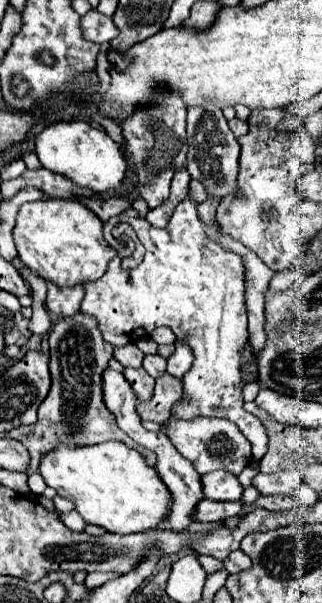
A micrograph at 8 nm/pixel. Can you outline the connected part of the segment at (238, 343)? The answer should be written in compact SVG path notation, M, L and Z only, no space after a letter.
M185 198L173 212L169 224L165 228L153 228L143 218L129 218L127 214L117 214L103 224L103 236L113 248L118 242L111 234L112 228L119 222L127 222L137 232L141 244L145 246L145 260L133 270L121 270L121 258L117 255L108 264L105 274L99 280L83 284L85 295L81 302L81 310L89 312L99 320L99 328L103 332L105 342L111 346L125 346L137 342L141 338L151 336L155 326L169 326L177 338L187 338L187 344L193 348L195 362L183 378L183 396L173 406L171 414L177 418L195 418L195 416L223 416L237 424L243 436L253 446L253 458L261 460L267 452L267 434L261 420L243 410L241 396L241 348L247 340L247 308L245 308L245 286L243 286L243 266L241 258L225 252L217 242L211 242L205 236L205 224L197 216L197 204L191 198Z

